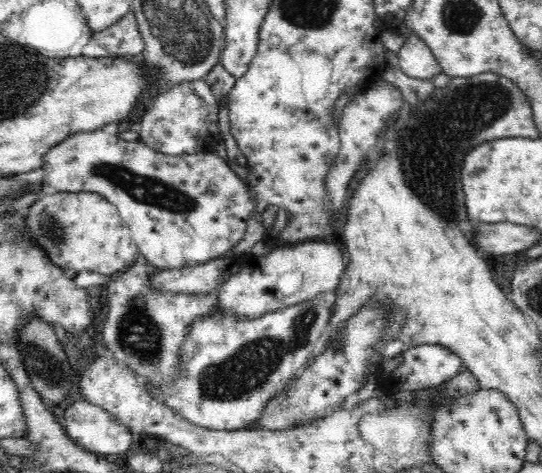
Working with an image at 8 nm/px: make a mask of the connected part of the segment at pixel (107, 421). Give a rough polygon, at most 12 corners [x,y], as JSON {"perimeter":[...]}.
{"perimeter":[[87,400],[65,409],[63,430],[94,454],[126,455],[133,433]]}

